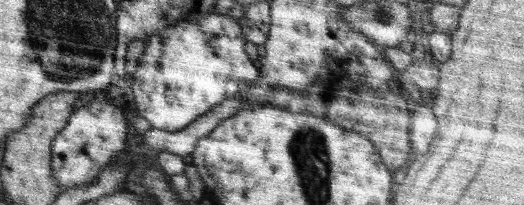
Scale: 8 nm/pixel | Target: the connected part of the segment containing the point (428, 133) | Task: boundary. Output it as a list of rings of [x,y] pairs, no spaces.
[[[422,105],[409,118],[411,120],[409,142],[414,155],[426,153],[430,141],[434,139],[434,133],[436,133],[438,125],[436,125],[436,119],[434,119],[432,113],[430,108]]]

